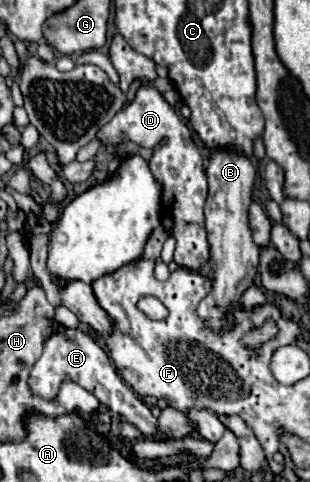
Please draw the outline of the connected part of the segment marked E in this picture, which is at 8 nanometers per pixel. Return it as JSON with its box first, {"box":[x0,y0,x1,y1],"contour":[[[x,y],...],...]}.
{"box":[29,328,157,434],"contour":[[[67,328],[67,338],[63,334],[53,334],[45,342],[43,356],[31,370],[29,388],[31,388],[33,396],[39,396],[43,400],[55,400],[59,386],[65,380],[71,380],[71,382],[79,384],[81,388],[93,392],[101,400],[103,406],[107,406],[111,412],[121,412],[121,416],[125,416],[143,434],[153,434],[157,430],[157,418],[151,416],[149,406],[143,400],[139,400],[139,396],[119,378],[119,374],[111,366],[105,350],[91,336],[83,334],[81,330]]]}

